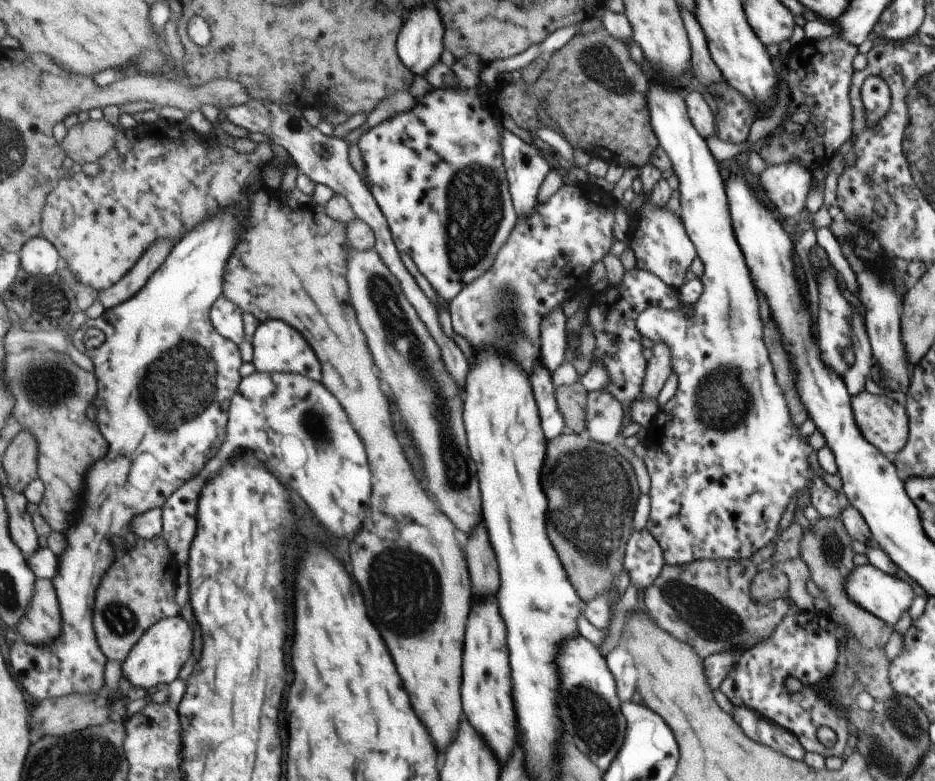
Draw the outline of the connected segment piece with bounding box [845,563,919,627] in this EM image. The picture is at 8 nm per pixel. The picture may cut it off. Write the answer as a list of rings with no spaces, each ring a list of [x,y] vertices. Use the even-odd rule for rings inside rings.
[[[869,563],[854,565],[854,570],[846,576],[845,591],[846,596],[856,605],[891,627],[899,620],[901,613],[909,608],[911,600],[919,592],[913,583],[902,575],[888,575]]]

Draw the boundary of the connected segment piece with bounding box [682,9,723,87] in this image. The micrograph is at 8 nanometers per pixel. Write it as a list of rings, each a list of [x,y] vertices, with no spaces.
[[[682,9],[683,24],[691,45],[691,72],[703,86],[722,80],[719,69],[709,54],[703,31],[691,11]]]

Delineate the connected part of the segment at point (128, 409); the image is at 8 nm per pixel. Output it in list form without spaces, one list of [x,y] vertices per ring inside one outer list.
[[[228,209],[223,211],[221,214],[215,215],[210,219],[207,219],[204,223],[201,223],[195,230],[192,230],[187,236],[184,236],[181,240],[173,246],[171,254],[167,256],[167,260],[163,263],[163,266],[155,272],[155,274],[150,278],[151,284],[147,283],[143,287],[143,292],[139,291],[133,299],[129,299],[127,302],[120,304],[118,307],[112,309],[104,310],[103,314],[94,320],[94,326],[101,330],[105,335],[105,341],[103,344],[93,350],[86,350],[85,354],[89,356],[94,370],[97,372],[98,376],[98,398],[97,402],[94,404],[95,409],[95,420],[97,421],[99,428],[103,428],[103,436],[107,436],[109,444],[111,444],[111,456],[107,456],[105,460],[99,460],[95,464],[95,468],[89,470],[89,474],[86,476],[86,487],[84,488],[84,493],[82,494],[83,504],[82,506],[87,506],[87,508],[81,507],[75,514],[75,520],[70,524],[69,528],[65,531],[67,534],[68,545],[63,551],[63,554],[59,558],[59,568],[56,572],[55,578],[53,579],[55,588],[58,591],[58,597],[60,602],[60,607],[62,608],[62,619],[65,628],[60,632],[60,635],[56,638],[56,641],[52,645],[34,645],[28,642],[19,642],[11,648],[11,666],[17,674],[17,680],[23,684],[23,688],[27,690],[28,694],[31,694],[35,700],[47,700],[53,698],[61,698],[67,695],[97,695],[103,686],[106,684],[106,666],[108,663],[107,655],[103,652],[103,649],[99,646],[97,642],[97,636],[95,636],[95,630],[93,630],[94,622],[94,608],[96,603],[95,594],[97,594],[97,588],[101,584],[101,580],[106,578],[110,572],[110,568],[114,566],[117,560],[117,554],[114,544],[111,544],[111,538],[115,534],[121,534],[126,540],[126,544],[129,548],[133,548],[138,543],[139,537],[135,534],[132,529],[132,522],[136,516],[145,514],[147,511],[153,510],[154,508],[164,508],[165,503],[170,499],[171,495],[174,495],[185,483],[189,483],[191,479],[195,478],[199,474],[205,472],[207,463],[211,458],[215,458],[223,443],[226,442],[228,437],[228,424],[230,420],[230,406],[234,396],[238,394],[239,385],[242,383],[242,366],[244,365],[243,358],[241,358],[241,350],[234,340],[224,337],[214,326],[210,317],[211,309],[214,307],[215,302],[218,298],[221,298],[224,292],[224,276],[226,275],[227,261],[230,259],[232,252],[235,250],[239,242],[239,234],[241,234],[241,214],[237,216],[235,214],[237,210]]]

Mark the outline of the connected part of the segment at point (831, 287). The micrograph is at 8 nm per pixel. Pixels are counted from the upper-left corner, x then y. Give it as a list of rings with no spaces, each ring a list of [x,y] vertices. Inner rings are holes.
[[[827,266],[827,270],[817,274],[817,290],[819,324],[816,328],[819,332],[820,359],[842,378],[842,374],[849,368],[843,361],[842,352],[851,344],[847,326],[851,308],[835,286],[833,266]]]

